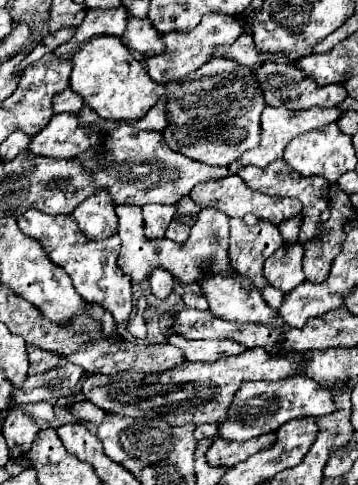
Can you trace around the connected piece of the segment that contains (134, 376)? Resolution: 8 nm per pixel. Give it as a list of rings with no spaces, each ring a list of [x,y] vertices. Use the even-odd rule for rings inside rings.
[[[253,348],[245,350],[237,356],[221,358],[217,362],[189,362],[185,368],[173,368],[173,372],[165,372],[161,376],[141,376],[137,372],[121,372],[121,376],[89,376],[83,382],[83,396],[97,404],[99,408],[105,408],[105,412],[131,416],[139,420],[165,420],[171,426],[185,426],[189,422],[193,424],[221,424],[227,420],[229,406],[233,402],[233,396],[241,388],[243,382],[251,380],[281,380],[287,376],[293,376],[297,372],[299,364],[291,356],[271,356],[265,352],[265,348]]]

